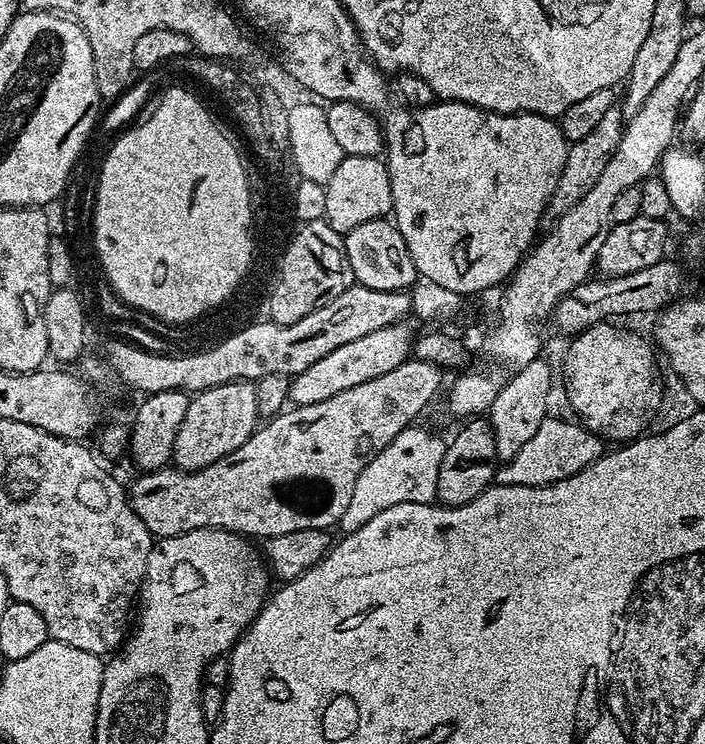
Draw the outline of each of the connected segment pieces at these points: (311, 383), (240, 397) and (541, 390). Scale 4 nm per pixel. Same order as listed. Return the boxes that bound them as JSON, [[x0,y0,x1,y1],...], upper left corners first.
[[288,322,414,406],[171,380,257,472],[486,358,554,462]]

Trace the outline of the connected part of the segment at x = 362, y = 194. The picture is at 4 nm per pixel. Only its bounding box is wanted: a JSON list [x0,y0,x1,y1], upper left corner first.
[324,155,392,234]

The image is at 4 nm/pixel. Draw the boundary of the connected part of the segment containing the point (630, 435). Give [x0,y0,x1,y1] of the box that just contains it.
[562,323,664,442]

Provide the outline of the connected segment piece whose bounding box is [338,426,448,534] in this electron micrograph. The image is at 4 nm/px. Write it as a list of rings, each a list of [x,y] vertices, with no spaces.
[[[420,426],[402,430],[402,433],[398,434],[393,442],[390,442],[390,446],[384,447],[358,476],[358,480],[354,484],[354,491],[350,496],[350,503],[346,506],[346,511],[340,519],[339,529],[346,534],[358,530],[366,522],[370,522],[370,519],[374,518],[376,514],[380,514],[382,510],[389,509],[390,506],[400,505],[402,502],[431,503],[436,497],[438,469],[442,467],[442,458],[447,449],[445,437],[434,436],[420,429]]]

